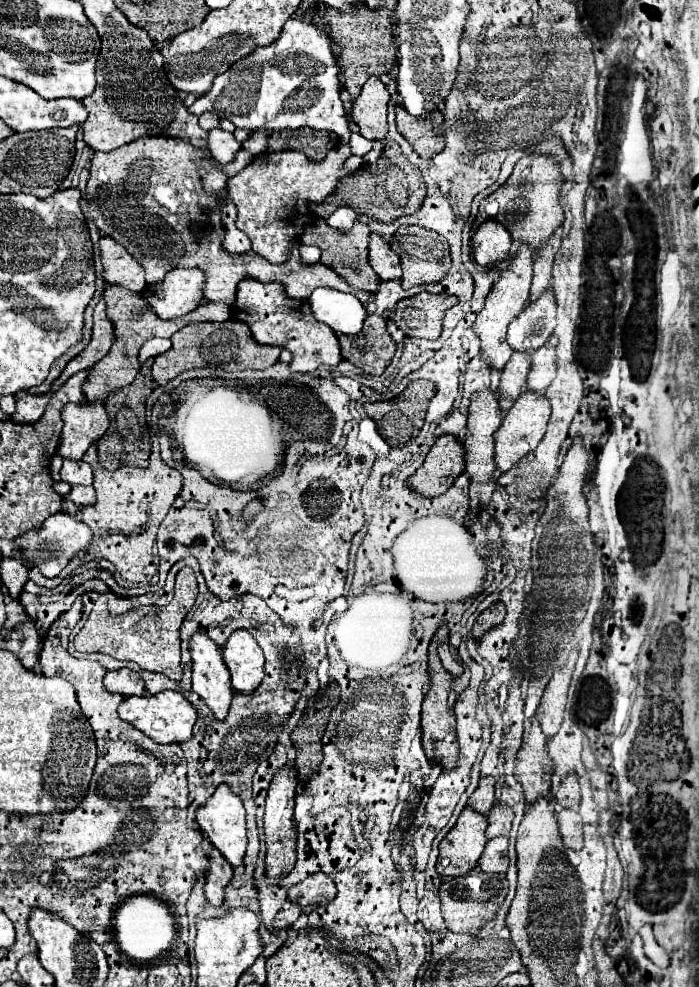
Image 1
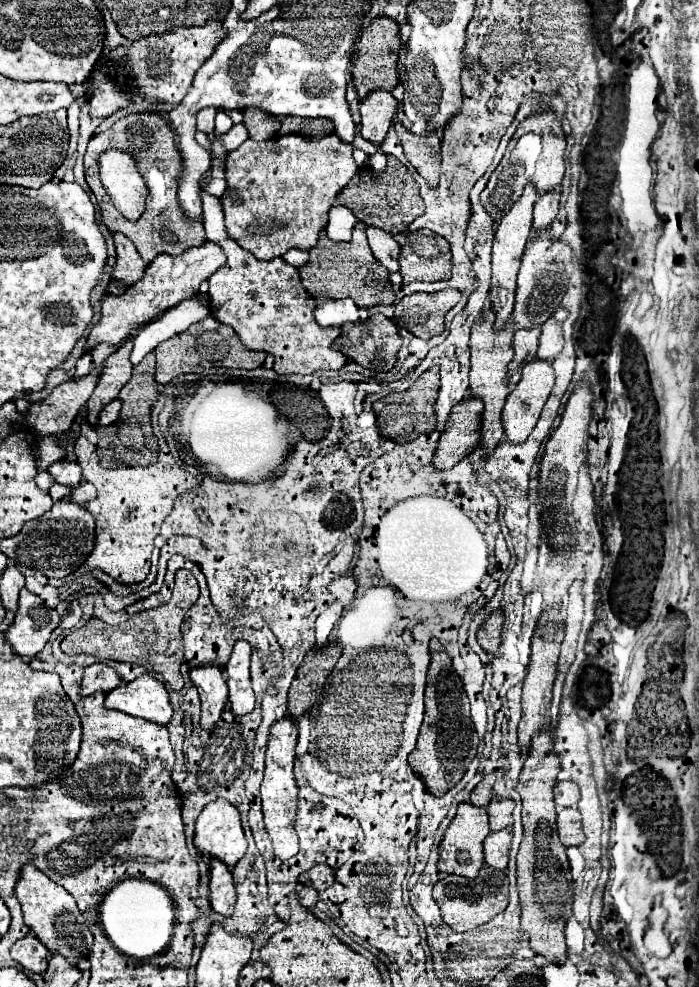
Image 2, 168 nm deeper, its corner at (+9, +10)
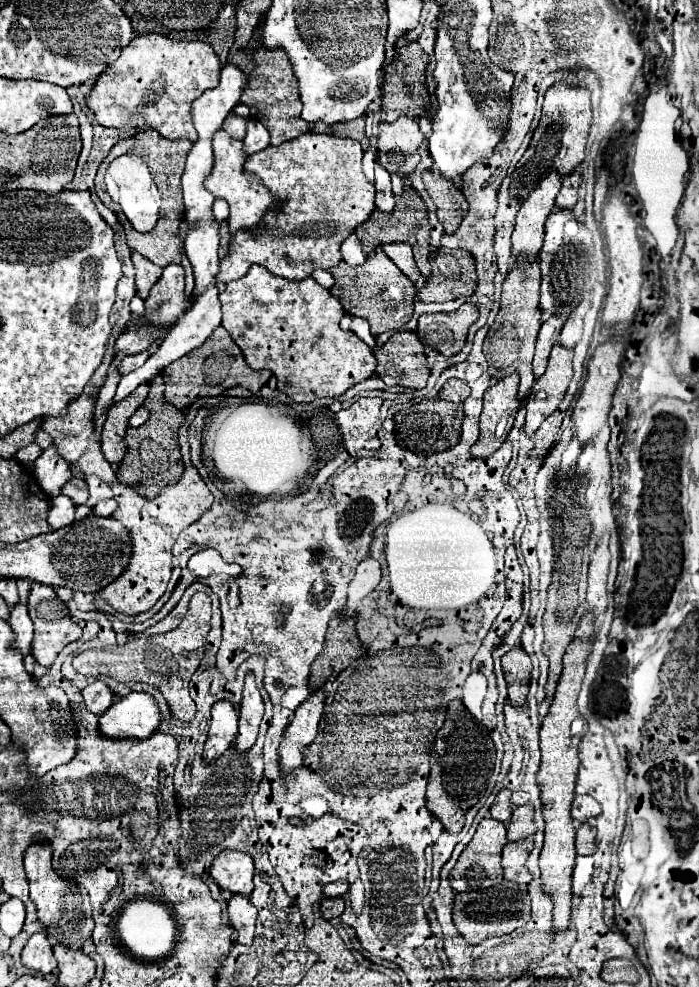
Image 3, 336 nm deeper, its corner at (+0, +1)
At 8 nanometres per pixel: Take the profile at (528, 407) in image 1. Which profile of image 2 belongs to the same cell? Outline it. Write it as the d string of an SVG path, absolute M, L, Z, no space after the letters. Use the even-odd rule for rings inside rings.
M534 360L522 368L522 378L510 394L534 394L534 404L538 404L540 416L552 386L554 386L554 370L550 368L550 362Z

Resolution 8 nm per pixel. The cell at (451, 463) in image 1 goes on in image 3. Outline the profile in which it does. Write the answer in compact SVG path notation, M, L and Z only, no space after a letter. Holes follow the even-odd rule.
M517 373L499 379L483 399L483 413L479 421L479 441L471 447L471 457L489 457L507 439L513 427L515 415L519 411L517 403Z

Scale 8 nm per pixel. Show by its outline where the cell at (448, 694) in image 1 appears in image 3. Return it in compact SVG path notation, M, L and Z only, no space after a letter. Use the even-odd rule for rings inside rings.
M453 701L447 711L447 721L437 733L431 755L431 775L427 785L427 809L435 815L443 829L457 835L463 829L467 811L477 805L487 789L487 781L495 767L495 745L489 733L479 725L461 701Z

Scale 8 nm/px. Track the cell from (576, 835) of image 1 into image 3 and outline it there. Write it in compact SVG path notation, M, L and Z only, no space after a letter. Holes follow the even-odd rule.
M587 821L577 827L577 853L593 855L595 853L595 827Z

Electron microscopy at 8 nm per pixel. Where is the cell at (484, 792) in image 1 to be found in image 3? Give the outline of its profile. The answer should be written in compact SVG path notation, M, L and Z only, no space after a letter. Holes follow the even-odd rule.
M509 789L499 791L499 795L495 797L495 801L493 801L493 805L491 805L489 811L491 811L493 819L507 823L511 819L511 811L513 811L511 809L511 791Z

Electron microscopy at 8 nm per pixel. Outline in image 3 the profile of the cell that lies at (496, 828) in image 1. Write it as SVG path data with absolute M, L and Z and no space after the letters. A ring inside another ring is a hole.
M523 805L513 809L513 817L507 823L507 839L519 841L535 833L535 819L533 819L533 805Z

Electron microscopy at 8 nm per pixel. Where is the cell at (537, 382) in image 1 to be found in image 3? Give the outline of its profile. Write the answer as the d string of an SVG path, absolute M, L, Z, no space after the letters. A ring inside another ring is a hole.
M583 301L579 303L567 317L567 323L559 335L559 341L561 345L565 347L575 347L575 343L581 339L581 329L583 329L583 317L589 309L589 301Z

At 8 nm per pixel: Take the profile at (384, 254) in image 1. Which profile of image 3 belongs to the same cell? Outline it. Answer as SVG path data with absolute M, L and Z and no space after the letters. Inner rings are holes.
M389 243L389 245L383 245L383 251L387 253L387 257L413 281L417 283L421 273L415 265L415 259L413 259L413 249L409 247L409 243Z

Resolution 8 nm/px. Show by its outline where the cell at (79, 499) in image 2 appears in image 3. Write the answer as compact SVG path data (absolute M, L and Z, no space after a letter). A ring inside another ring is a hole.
M105 499L105 501L99 501L97 503L97 507L93 509L93 513L97 517L111 517L115 509L117 509L117 501L115 499Z

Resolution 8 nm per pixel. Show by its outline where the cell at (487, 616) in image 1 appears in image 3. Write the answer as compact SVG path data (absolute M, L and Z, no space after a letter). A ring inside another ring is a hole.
M513 647L507 655L503 655L503 671L509 683L509 701L515 707L523 707L527 703L531 669L531 659L523 647Z

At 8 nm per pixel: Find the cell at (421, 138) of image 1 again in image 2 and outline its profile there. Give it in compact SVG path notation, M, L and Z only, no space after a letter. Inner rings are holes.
M396 122L394 128L400 136L400 144L404 148L408 162L420 172L420 176L430 186L436 186L438 176L440 176L440 136L438 134L428 134L428 136L412 134L400 122Z

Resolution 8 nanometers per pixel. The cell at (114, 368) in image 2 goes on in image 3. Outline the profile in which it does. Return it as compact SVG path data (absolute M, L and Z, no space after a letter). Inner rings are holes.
M139 385L121 403L111 405L111 409L107 413L107 421L103 425L103 435L101 435L101 449L109 463L119 465L123 461L123 455L127 451L127 445L123 439L125 439L125 431L129 427L129 415L133 415L135 409L143 405L143 401L147 399L147 393L149 393L149 387Z

